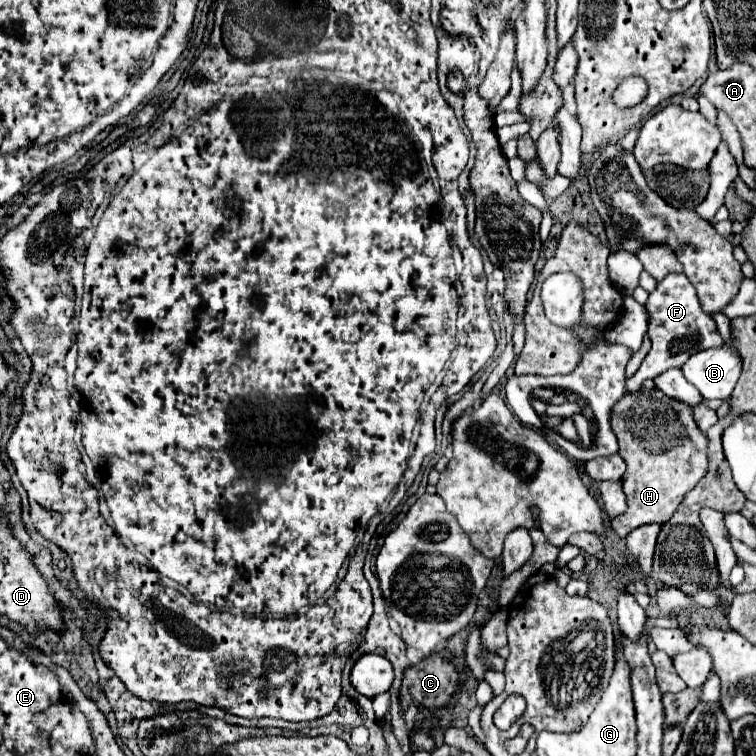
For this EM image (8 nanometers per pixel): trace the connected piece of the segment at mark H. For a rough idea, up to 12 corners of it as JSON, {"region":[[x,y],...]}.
{"region":[[624,395],[612,431],[628,469],[626,537],[666,523],[708,469],[692,409]]}

